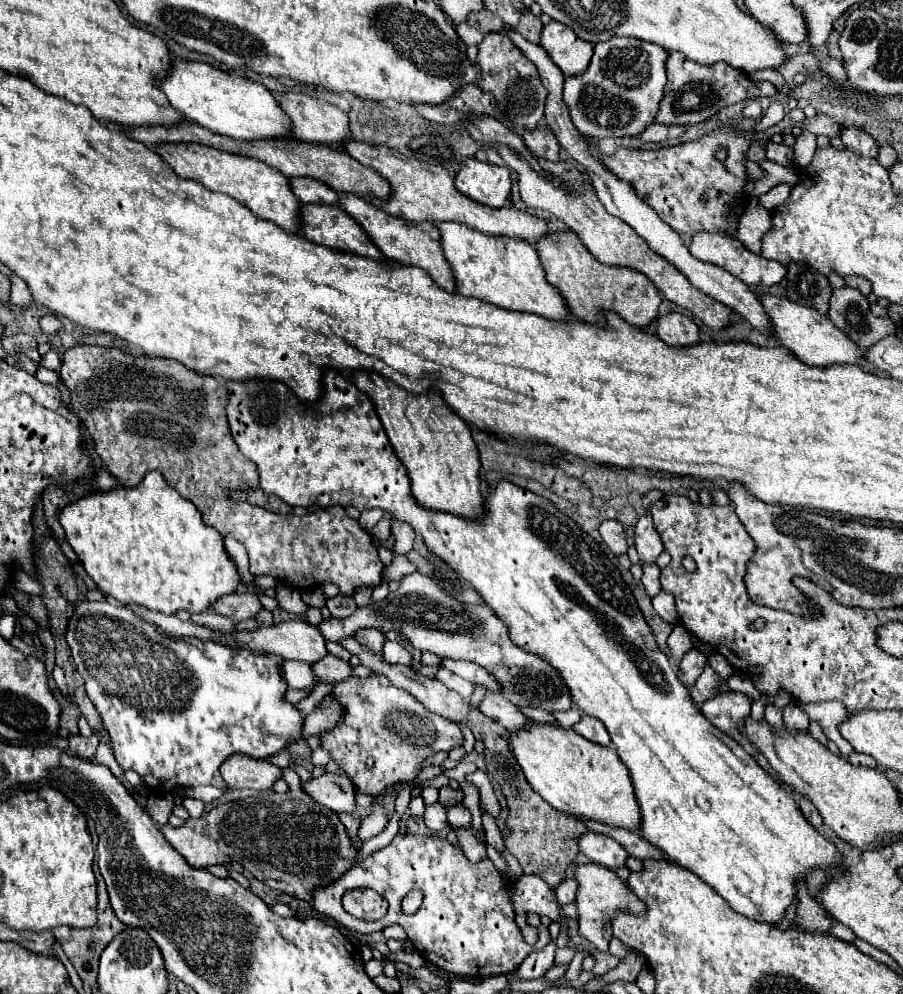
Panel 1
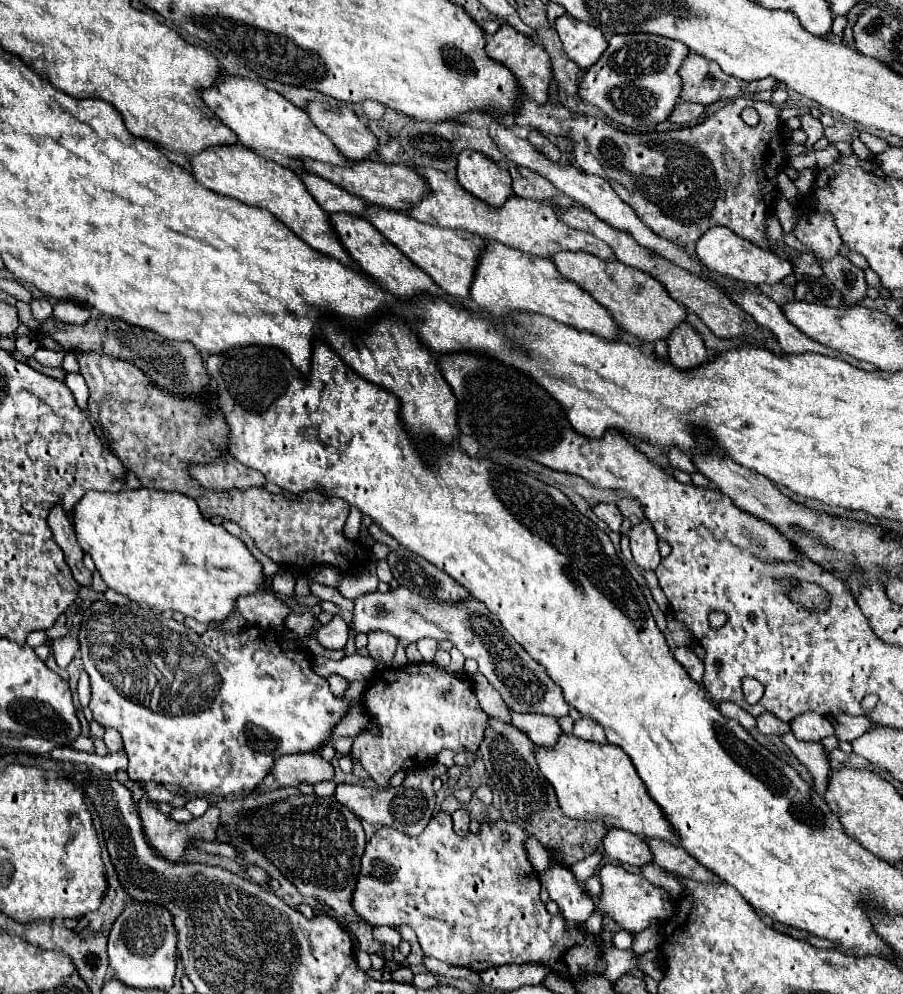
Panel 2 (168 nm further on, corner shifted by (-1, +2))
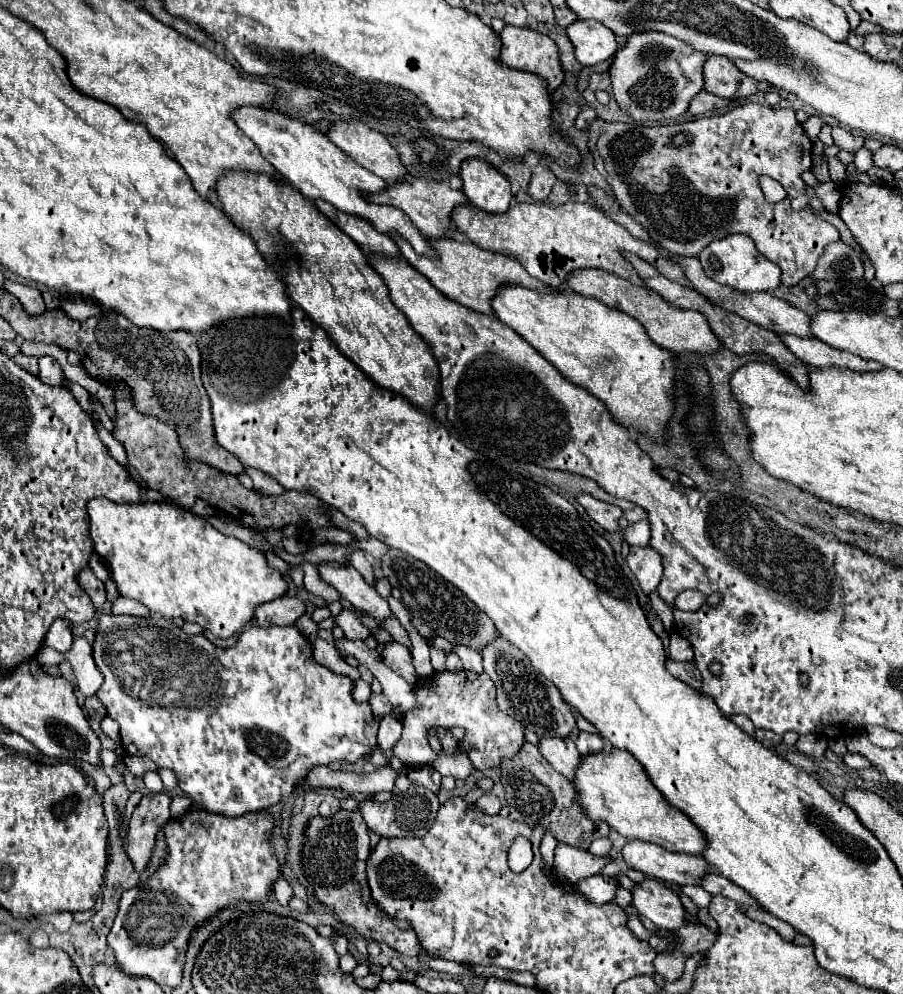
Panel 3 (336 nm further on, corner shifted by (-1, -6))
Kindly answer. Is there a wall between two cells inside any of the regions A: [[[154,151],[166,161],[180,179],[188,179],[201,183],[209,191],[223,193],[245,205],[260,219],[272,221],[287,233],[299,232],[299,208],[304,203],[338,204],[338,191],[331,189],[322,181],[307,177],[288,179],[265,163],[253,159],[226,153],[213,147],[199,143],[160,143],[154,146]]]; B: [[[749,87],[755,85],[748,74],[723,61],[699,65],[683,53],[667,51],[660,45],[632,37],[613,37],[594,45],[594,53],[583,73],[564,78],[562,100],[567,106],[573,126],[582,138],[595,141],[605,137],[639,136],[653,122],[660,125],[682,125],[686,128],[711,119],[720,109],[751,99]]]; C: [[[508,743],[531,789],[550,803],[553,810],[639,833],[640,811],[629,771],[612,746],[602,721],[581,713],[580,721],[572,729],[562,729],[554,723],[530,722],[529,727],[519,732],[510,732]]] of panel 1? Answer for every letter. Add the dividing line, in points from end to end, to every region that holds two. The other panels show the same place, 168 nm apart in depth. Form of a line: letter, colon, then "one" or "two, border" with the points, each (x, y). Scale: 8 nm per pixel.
A: two, border (289, 179), (288, 186), (290, 191), (301, 203)
B: two, border (668, 51), (665, 60), (666, 82), (657, 112), (654, 115), (654, 121)
C: two, border (572, 729), (594, 742), (604, 746), (611, 746)

